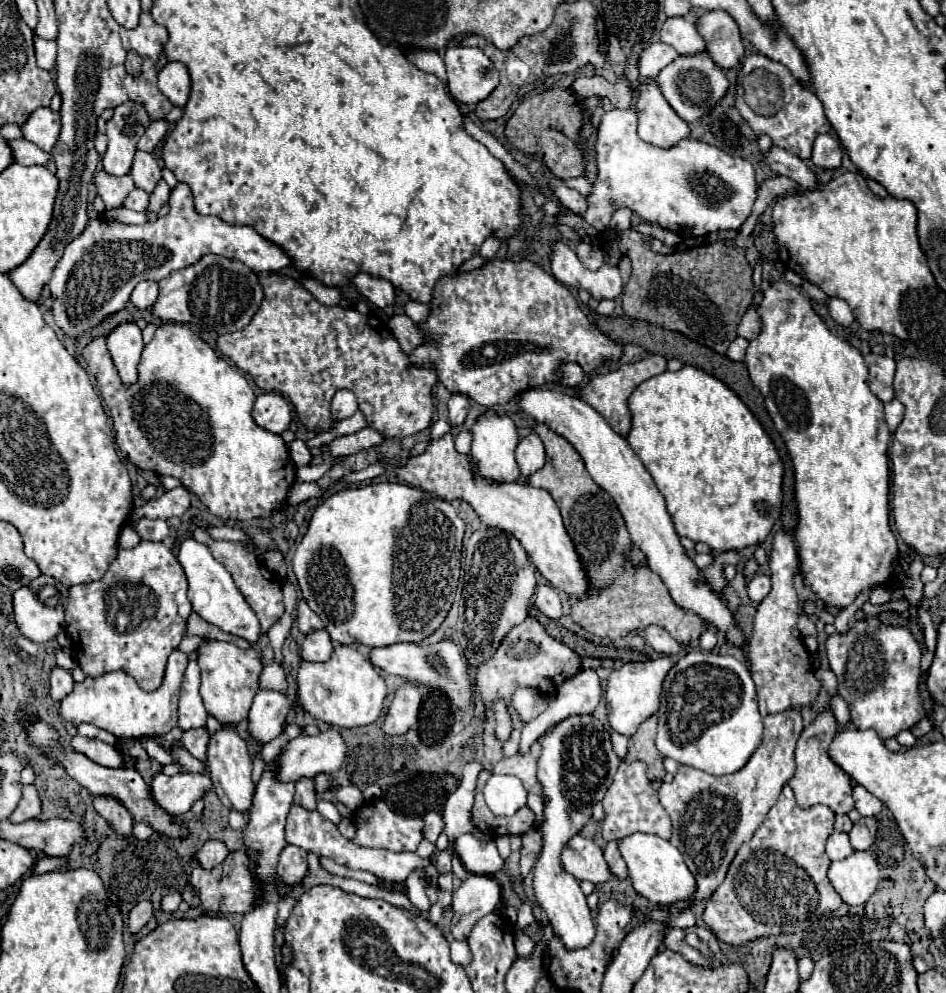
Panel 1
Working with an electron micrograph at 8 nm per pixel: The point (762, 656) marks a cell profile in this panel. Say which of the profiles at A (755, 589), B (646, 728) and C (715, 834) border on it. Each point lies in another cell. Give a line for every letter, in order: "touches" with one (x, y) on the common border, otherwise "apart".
A: touches (769, 591)
B: apart
C: touches (780, 711)

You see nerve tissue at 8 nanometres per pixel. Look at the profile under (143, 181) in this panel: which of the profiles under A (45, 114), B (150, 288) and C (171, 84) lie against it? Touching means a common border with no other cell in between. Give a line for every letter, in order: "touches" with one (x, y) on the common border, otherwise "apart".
A: apart
B: apart
C: apart

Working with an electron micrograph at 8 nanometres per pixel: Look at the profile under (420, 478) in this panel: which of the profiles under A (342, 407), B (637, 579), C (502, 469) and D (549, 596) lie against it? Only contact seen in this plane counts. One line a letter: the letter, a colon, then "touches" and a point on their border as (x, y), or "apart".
A: apart
B: touches (568, 535)
C: touches (487, 479)
D: touches (553, 586)

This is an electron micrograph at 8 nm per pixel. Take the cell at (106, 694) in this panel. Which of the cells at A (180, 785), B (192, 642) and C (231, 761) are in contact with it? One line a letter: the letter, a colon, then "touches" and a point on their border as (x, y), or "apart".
A: apart
B: touches (183, 652)
C: apart

